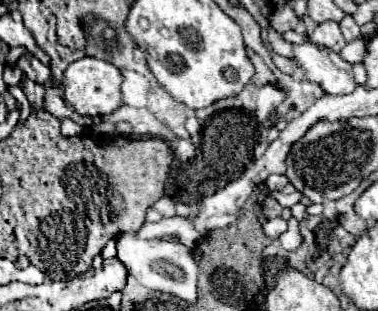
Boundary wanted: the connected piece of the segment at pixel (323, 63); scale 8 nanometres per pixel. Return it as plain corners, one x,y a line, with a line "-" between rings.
304,36
302,44
292,44
292,52
294,52
296,66
304,70
304,80
320,84
326,94
350,94
354,90
356,82
352,76
352,64
342,60
334,50
318,46
318,44
310,42
308,36

